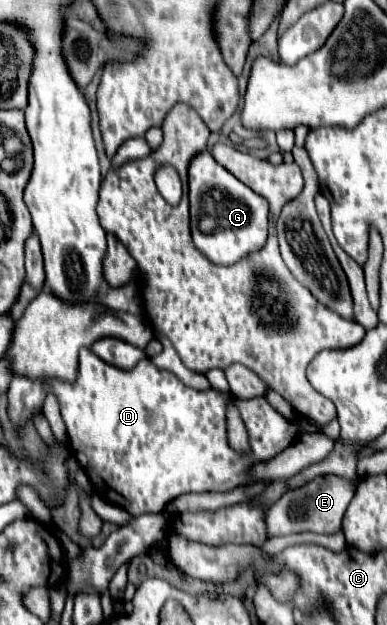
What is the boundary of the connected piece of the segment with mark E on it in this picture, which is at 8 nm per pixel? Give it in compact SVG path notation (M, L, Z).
M321 475L303 489L285 493L269 511L267 511L267 535L279 537L279 535L291 535L291 533L321 533L321 535L333 535L341 531L341 521L347 511L347 505L351 503L355 495L355 485L341 481L333 475Z

